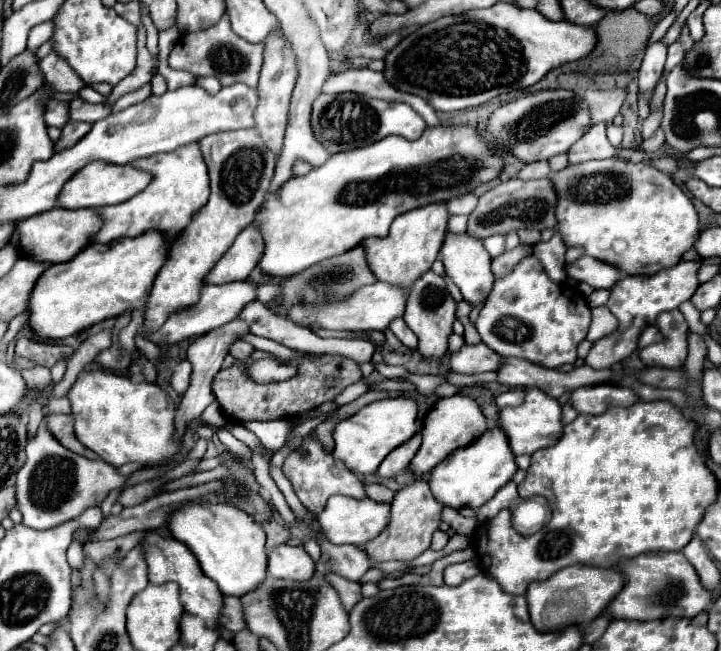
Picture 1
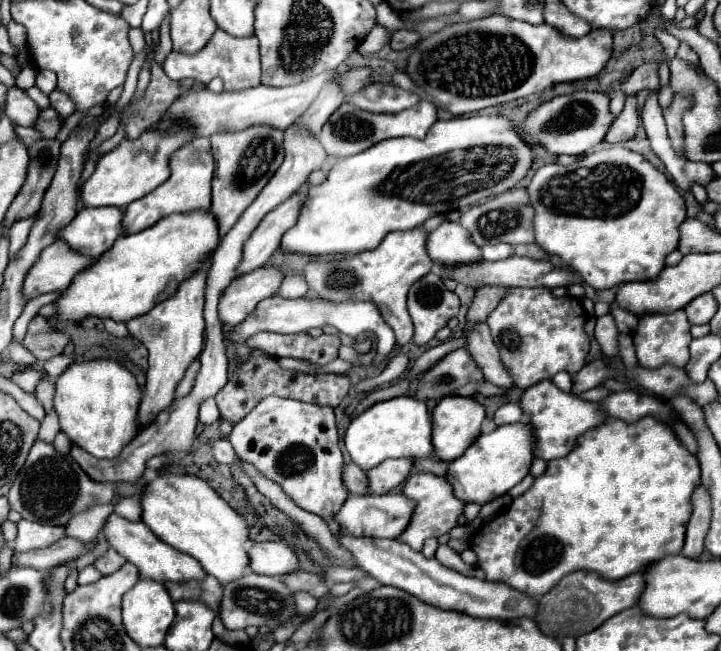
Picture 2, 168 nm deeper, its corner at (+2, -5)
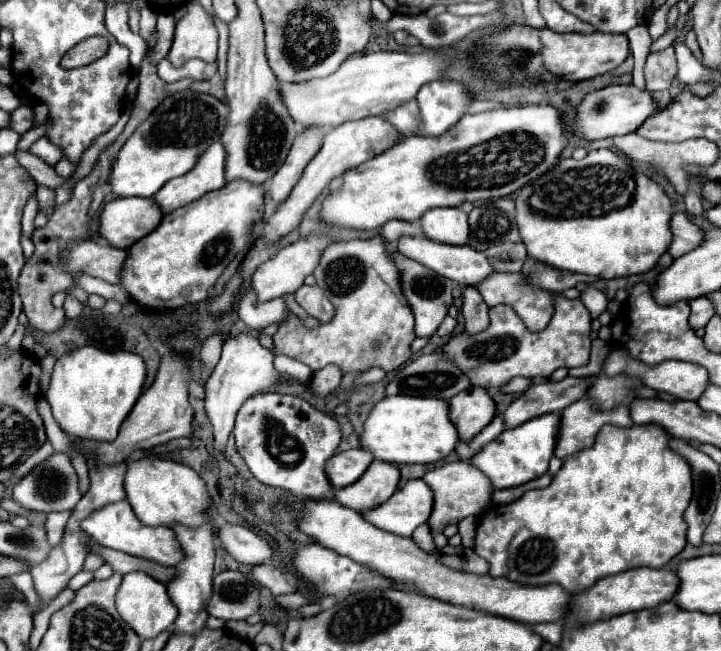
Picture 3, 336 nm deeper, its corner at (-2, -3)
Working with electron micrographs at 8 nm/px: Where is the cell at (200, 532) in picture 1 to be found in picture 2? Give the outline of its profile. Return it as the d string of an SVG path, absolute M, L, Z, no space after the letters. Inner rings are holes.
M161 471L155 479L147 481L147 487L143 487L141 493L141 521L161 541L195 557L205 573L217 577L221 585L235 581L249 571L247 547L251 545L251 539L247 523L207 481L195 475Z

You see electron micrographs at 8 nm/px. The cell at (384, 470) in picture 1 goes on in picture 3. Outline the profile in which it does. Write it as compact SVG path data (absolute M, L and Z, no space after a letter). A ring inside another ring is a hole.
M373 461L369 469L363 473L363 477L355 481L355 485L339 489L335 493L335 499L339 499L339 503L345 507L363 511L387 501L397 491L399 479L401 471L397 465Z

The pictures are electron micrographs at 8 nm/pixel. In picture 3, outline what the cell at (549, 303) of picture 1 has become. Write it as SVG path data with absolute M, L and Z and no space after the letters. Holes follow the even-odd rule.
M559 293L553 295L553 317L549 321L549 325L539 331L539 333L531 333L521 317L515 313L515 309L511 305L495 305L489 311L491 317L491 325L487 327L487 331L483 331L481 335L457 335L453 337L447 345L445 345L445 353L467 373L467 377L471 379L471 383L475 387L483 387L483 389L495 389L499 385L505 385L509 379L513 377L549 377L555 369L559 367L583 367L589 361L589 351L591 351L591 315L587 311L587 307L581 303L581 299L567 299Z

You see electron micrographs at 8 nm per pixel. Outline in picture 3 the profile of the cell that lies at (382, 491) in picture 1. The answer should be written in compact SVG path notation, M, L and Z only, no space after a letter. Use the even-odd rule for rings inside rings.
M351 449L351 451L337 453L335 459L327 463L327 477L335 489L343 489L355 483L365 473L371 461L373 457L363 449Z

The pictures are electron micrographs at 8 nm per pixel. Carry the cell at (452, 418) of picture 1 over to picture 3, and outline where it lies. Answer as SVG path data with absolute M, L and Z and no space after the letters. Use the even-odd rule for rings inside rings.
M471 387L449 401L449 419L461 441L471 441L495 417L495 403L481 387Z

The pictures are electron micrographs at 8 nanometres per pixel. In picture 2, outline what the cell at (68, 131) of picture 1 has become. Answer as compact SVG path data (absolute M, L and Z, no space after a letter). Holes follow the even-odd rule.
M39 139L29 145L31 167L27 169L27 179L7 209L7 215L1 225L13 225L17 219L27 219L39 211L39 203L53 179L57 169L61 143L57 139Z

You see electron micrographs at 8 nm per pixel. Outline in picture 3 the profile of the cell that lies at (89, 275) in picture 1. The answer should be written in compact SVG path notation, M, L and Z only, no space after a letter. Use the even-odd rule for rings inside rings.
M231 181L219 191L211 191L201 199L167 213L161 223L143 239L135 241L127 249L127 259L119 269L119 283L131 299L149 309L179 309L207 301L209 289L215 287L229 263L239 261L251 241L251 231L263 217L263 185L251 185L247 181Z

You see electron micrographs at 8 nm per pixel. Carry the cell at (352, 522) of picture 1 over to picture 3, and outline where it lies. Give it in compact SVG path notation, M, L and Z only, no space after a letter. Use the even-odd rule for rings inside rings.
M413 479L407 481L403 489L395 491L385 503L361 511L361 515L365 521L379 529L411 537L413 531L429 519L431 507L433 507L431 489L421 479Z

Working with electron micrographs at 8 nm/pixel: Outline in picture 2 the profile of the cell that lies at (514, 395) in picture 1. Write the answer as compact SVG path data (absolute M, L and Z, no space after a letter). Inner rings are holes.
M505 403L505 405L501 405L501 407L495 411L493 421L495 421L495 425L499 427L499 425L507 425L507 423L519 423L521 417L523 417L523 411L521 411L519 405L515 405L515 403Z

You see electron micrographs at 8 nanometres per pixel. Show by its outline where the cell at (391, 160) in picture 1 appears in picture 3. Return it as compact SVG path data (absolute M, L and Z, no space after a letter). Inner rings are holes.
M549 105L509 107L475 115L463 115L457 125L453 125L447 133L439 137L405 137L391 149L343 173L343 185L337 191L331 191L321 201L319 219L325 225L341 229L375 231L391 219L419 221L423 213L427 213L433 207L459 207L463 203L509 197L517 189L541 177L547 169L551 169L551 165L555 165L555 161L559 159L559 153L563 151L565 143L567 141L563 135L559 113Z

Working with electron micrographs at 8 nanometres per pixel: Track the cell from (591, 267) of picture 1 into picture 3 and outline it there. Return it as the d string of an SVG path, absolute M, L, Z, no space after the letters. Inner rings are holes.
M401 237L397 241L397 249L405 257L419 261L421 265L427 265L429 269L441 273L443 277L455 281L461 287L465 287L465 285L477 287L479 283L483 283L485 279L489 279L495 273L487 255L483 251L471 249L469 245L443 245L443 243L437 243L437 241L429 241L427 237Z

